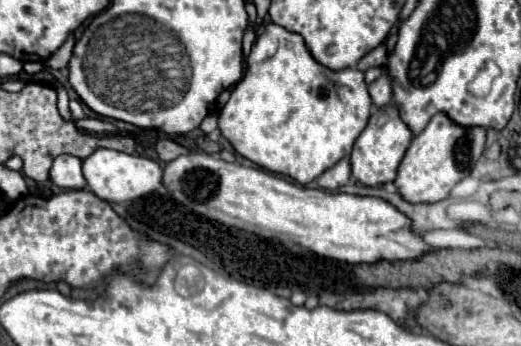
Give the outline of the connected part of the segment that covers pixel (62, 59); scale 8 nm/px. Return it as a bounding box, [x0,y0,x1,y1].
[47,34,75,68]

